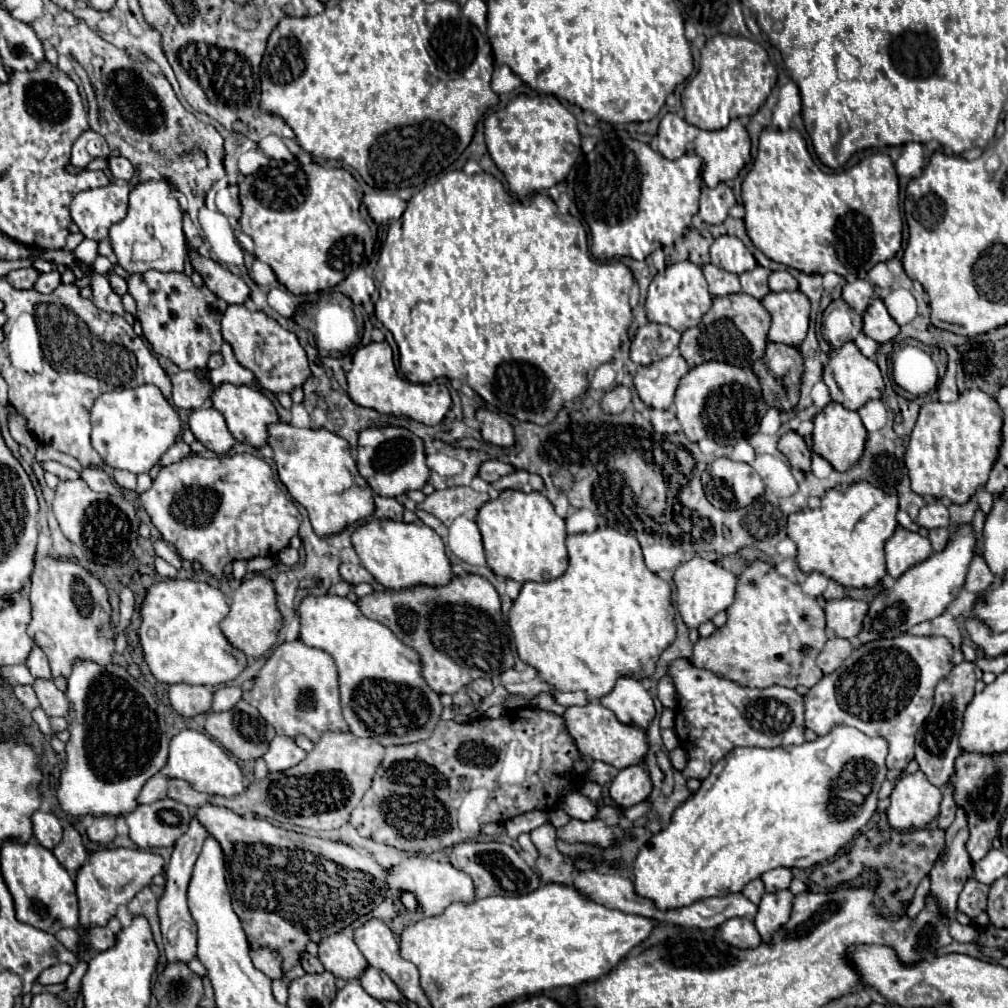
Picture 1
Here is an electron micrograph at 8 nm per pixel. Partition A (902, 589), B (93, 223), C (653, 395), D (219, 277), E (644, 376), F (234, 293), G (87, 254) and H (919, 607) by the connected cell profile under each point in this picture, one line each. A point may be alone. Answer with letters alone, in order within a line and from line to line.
A H
B
C E
D F
G

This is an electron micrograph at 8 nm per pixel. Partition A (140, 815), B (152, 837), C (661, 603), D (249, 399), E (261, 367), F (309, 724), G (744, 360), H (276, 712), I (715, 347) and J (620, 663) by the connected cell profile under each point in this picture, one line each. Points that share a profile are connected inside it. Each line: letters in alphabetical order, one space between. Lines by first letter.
A B
C J
D
E
F H
G I

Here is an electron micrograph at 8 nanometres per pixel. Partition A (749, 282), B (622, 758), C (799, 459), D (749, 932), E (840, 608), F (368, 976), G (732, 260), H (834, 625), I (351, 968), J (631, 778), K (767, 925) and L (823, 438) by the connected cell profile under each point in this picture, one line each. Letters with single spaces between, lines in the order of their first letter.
A
B
C
D
E H
F
G
I
J
K
L

